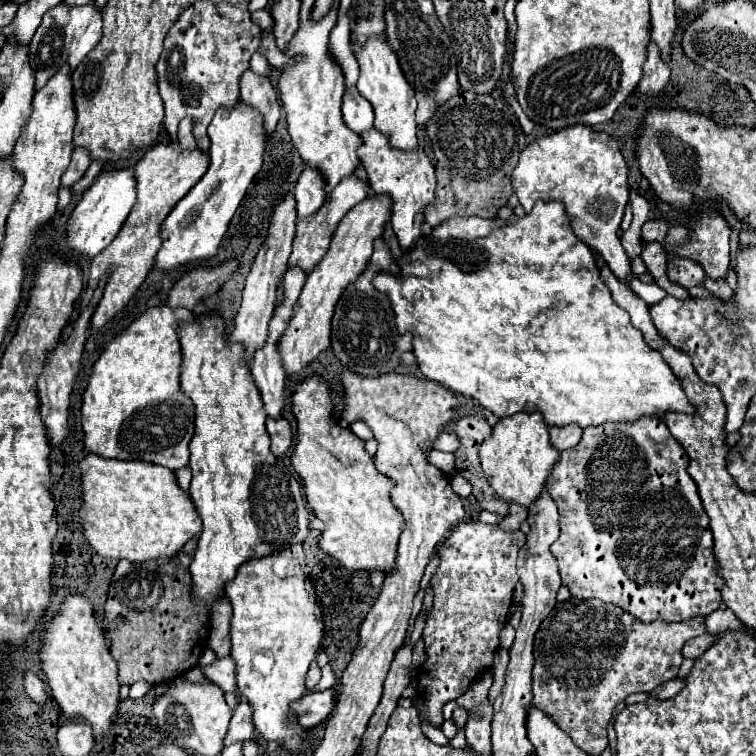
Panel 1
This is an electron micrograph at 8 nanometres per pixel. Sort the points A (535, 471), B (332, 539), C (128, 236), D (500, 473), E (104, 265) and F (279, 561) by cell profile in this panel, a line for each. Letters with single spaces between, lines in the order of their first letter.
A D
B
C E
F

